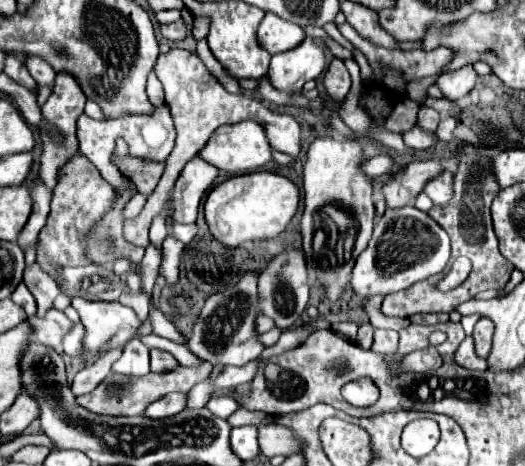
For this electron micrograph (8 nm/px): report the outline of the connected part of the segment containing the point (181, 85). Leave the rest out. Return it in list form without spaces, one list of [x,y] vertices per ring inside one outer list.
[[[173,48],[167,54],[161,54],[157,58],[155,64],[155,74],[163,84],[165,90],[165,104],[171,108],[171,116],[177,128],[177,144],[173,148],[173,154],[165,160],[165,172],[155,188],[155,192],[149,196],[143,212],[125,222],[123,228],[123,238],[129,240],[129,244],[135,246],[147,246],[149,244],[149,224],[153,220],[153,216],[161,214],[163,204],[169,198],[171,188],[175,186],[175,180],[179,178],[183,166],[187,164],[187,160],[191,160],[193,156],[197,156],[203,146],[209,142],[211,134],[225,124],[237,124],[241,120],[255,120],[259,124],[265,126],[267,138],[271,140],[271,148],[289,156],[299,156],[301,152],[301,126],[295,122],[295,118],[287,116],[287,114],[277,114],[271,112],[269,108],[265,108],[259,100],[255,98],[247,98],[241,94],[229,94],[211,74],[209,70],[203,66],[203,62],[199,60],[199,56],[195,52],[187,52],[181,48]]]

